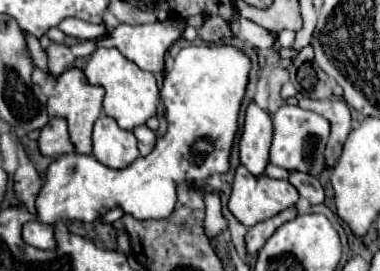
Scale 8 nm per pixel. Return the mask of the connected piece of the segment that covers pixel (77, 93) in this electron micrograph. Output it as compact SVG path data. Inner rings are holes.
M73 66L65 70L61 76L57 76L55 90L49 96L47 110L49 116L61 116L69 122L69 134L71 134L71 142L75 144L75 150L79 154L91 154L91 130L95 120L103 114L103 86L89 84L83 70Z

